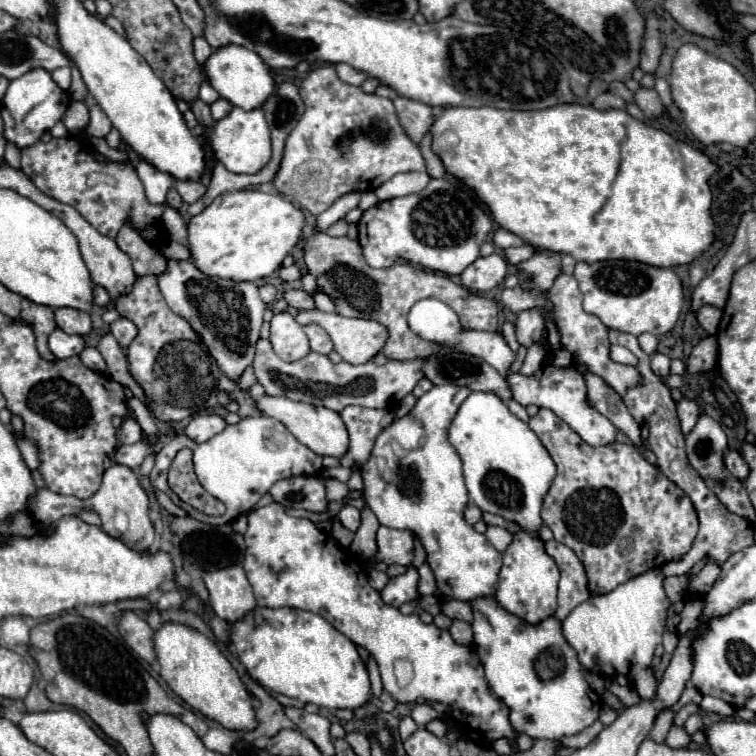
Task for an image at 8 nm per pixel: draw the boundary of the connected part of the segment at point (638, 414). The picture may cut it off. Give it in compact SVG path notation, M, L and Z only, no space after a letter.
M608 330L608 338L612 344L620 344L626 346L634 356L638 356L638 366L636 370L640 372L640 384L632 386L630 390L626 390L626 394L622 396L626 408L630 410L630 414L634 416L636 422L648 422L650 426L650 436L648 436L648 444L650 450L656 454L658 458L658 468L676 484L680 486L692 500L696 512L698 512L698 520L700 520L700 530L692 542L692 548L678 560L674 562L666 562L662 566L664 576L674 576L674 574L684 574L688 572L698 560L702 560L704 556L712 556L716 562L724 562L730 554L738 552L740 548L746 548L750 544L754 544L754 530L750 522L744 522L742 516L732 514L726 510L726 506L714 496L714 492L710 490L710 486L704 482L704 478L690 466L690 462L686 462L686 444L684 444L684 434L678 426L678 414L676 414L676 402L672 400L670 388L666 386L666 378L656 376L650 370L650 358L640 350L636 336L626 334L626 332L618 332L618 330Z

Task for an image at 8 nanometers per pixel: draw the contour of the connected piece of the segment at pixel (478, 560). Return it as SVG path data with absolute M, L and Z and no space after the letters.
M434 386L422 394L416 406L402 418L394 418L376 438L374 450L366 464L362 464L364 478L364 502L376 514L378 522L386 528L410 530L422 542L428 566L436 578L436 594L440 600L460 600L472 602L476 598L492 598L496 592L498 572L502 566L502 554L486 540L484 534L478 534L466 520L464 510L468 504L468 490L462 474L462 460L448 442L448 428L454 420L460 404L470 394L464 386Z

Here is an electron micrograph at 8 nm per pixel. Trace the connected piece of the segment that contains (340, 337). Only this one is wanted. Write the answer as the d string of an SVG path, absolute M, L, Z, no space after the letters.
M312 308L312 310L304 310L304 312L298 312L296 316L296 322L306 326L306 324L318 324L322 326L328 336L332 338L334 342L334 350L342 356L342 360L350 362L350 364L364 364L368 360L372 360L384 346L386 342L386 328L374 320L364 320L364 318L346 318L346 316L340 316L340 314L328 314L328 312L320 312L318 308Z

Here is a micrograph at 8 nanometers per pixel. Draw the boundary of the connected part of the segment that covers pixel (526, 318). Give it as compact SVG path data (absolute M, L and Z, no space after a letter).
M524 310L516 318L516 336L518 342L524 346L530 346L536 338L542 336L544 330L544 314L542 310Z

